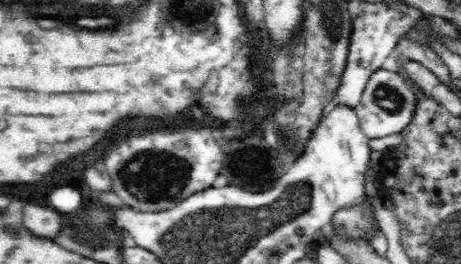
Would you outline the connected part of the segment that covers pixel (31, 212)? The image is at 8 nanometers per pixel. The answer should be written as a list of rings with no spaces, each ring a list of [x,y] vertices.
[[[25,203],[23,207],[23,225],[35,233],[35,235],[47,235],[49,239],[55,239],[55,231],[61,231],[61,217],[57,210],[51,207],[37,205],[37,203]]]

